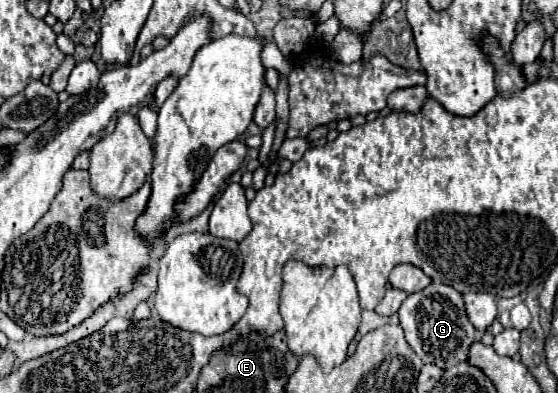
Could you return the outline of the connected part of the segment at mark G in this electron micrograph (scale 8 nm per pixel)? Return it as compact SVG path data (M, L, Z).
M432 283L426 289L408 295L398 309L398 319L410 347L422 357L422 361L434 363L442 369L454 367L456 363L468 359L470 345L476 341L476 329L464 311L462 295L444 283Z

